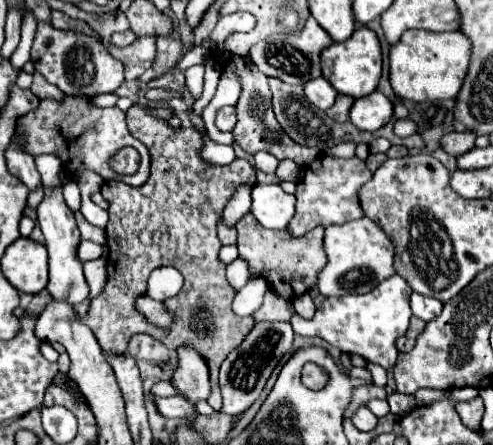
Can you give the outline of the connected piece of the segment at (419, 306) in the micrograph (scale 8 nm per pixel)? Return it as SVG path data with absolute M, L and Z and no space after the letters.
M412 293L412 313L424 321L432 321L440 315L442 311L442 303L440 301L434 301L430 297L424 297L424 295L418 295L418 293Z

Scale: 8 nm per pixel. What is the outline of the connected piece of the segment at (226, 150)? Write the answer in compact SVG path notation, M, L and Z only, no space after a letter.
M206 133L202 135L202 149L200 149L200 157L204 163L208 165L228 165L236 159L232 145L222 145L212 141Z

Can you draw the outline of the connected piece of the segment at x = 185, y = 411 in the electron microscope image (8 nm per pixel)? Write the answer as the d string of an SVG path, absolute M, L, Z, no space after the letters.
M174 395L174 397L154 397L154 405L158 409L158 413L166 419L172 419L172 417L188 417L188 415L194 415L194 409L192 405Z

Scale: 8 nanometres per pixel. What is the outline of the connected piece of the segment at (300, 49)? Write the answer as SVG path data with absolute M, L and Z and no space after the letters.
M310 17L304 25L304 29L300 33L292 33L292 35L270 35L268 39L256 43L250 49L250 57L254 61L254 65L268 77L276 77L284 83L290 85L304 85L316 77L322 75L320 71L320 53L322 49L330 47L334 41L332 37Z

